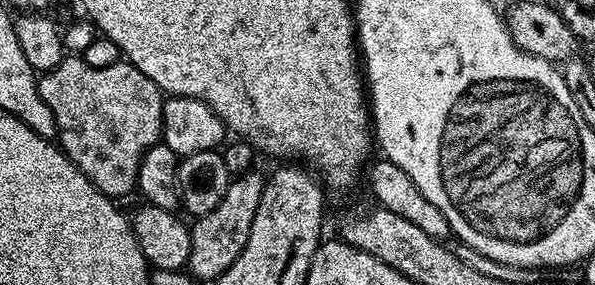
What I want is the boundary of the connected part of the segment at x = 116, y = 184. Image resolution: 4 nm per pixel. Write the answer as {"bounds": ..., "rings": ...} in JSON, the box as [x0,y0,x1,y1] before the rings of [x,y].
{"bounds":[38,57,164,197],"rings":[[[66,57],[60,65],[56,65],[56,69],[45,72],[39,78],[38,92],[44,101],[44,105],[48,105],[48,109],[52,109],[52,117],[58,126],[57,142],[60,144],[67,157],[80,168],[88,177],[88,181],[92,181],[92,185],[96,185],[106,195],[111,197],[119,197],[118,195],[126,195],[129,191],[133,192],[138,185],[138,170],[140,169],[140,161],[144,157],[144,153],[148,153],[148,149],[152,149],[162,137],[162,104],[164,102],[164,92],[148,77],[144,77],[144,73],[140,73],[140,69],[136,69],[125,61],[117,61],[104,68],[96,68],[93,65],[85,63],[81,57]]]}

